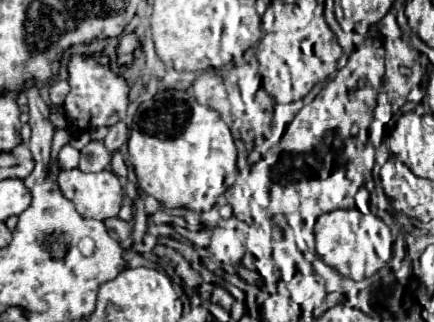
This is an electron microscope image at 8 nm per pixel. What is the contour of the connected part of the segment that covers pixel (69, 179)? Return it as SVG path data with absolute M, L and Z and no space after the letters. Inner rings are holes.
M80 169L60 171L58 187L66 199L76 205L76 211L86 219L116 217L122 205L124 189L112 171L82 173Z

